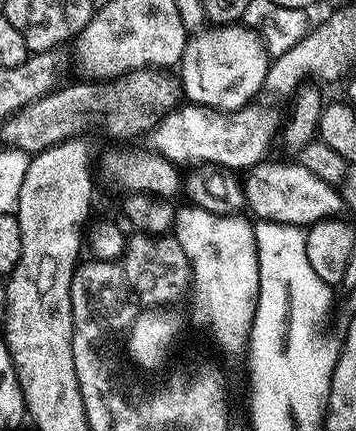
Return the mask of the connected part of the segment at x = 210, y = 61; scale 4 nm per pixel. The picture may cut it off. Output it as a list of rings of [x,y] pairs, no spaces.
[[[241,24],[214,25],[206,30],[203,30],[200,34],[193,34],[188,40],[182,61],[183,62],[181,62],[178,67],[178,72],[180,71],[180,75],[178,74],[178,79],[180,82],[181,92],[183,93],[185,100],[193,106],[207,107],[207,109],[214,110],[219,113],[231,113],[249,106],[251,102],[253,102],[250,100],[252,100],[256,95],[259,96],[264,88],[265,77],[266,73],[268,72],[268,64],[270,62],[267,51],[262,44],[260,37],[255,32],[248,29],[248,27]]]

